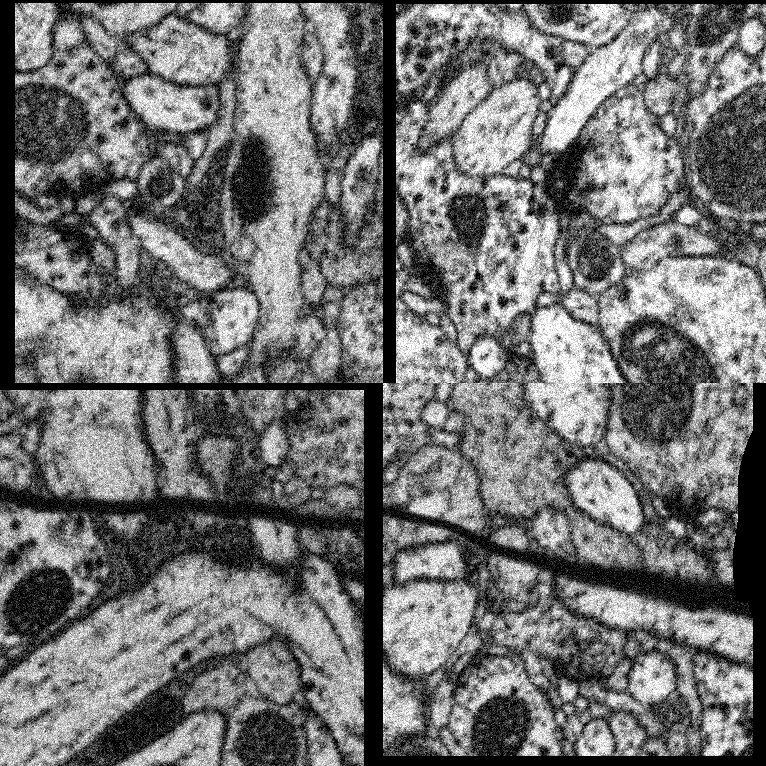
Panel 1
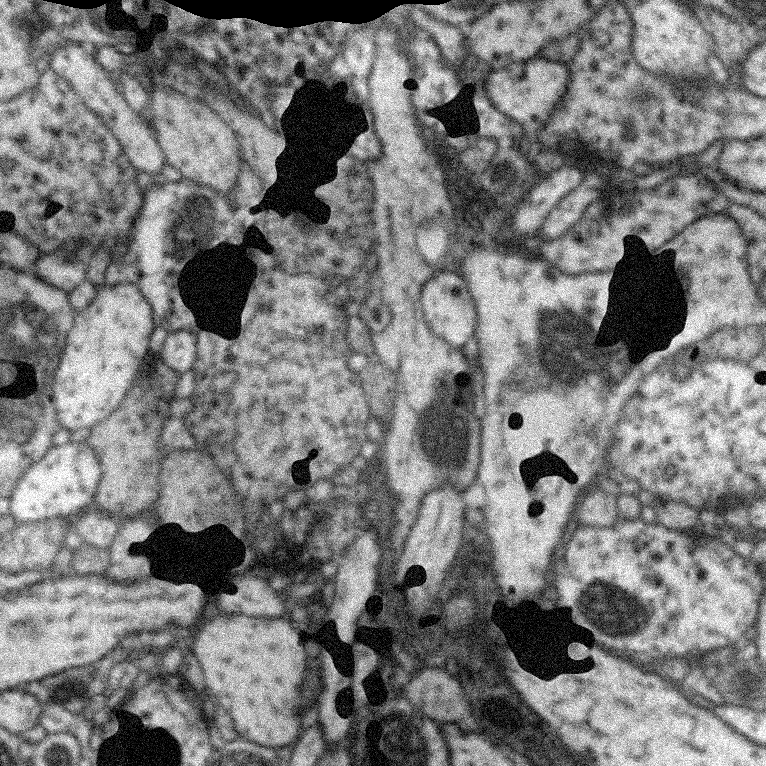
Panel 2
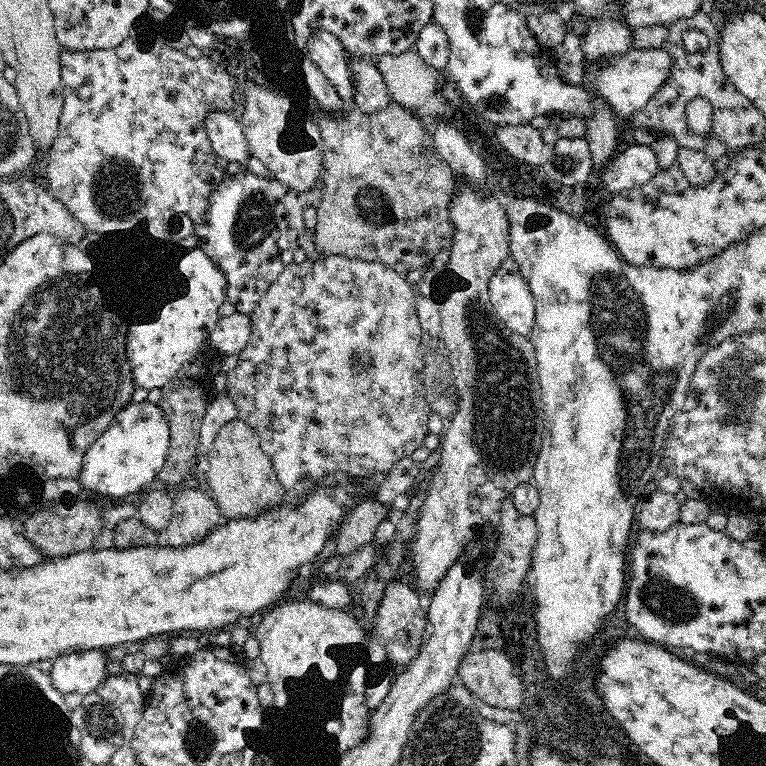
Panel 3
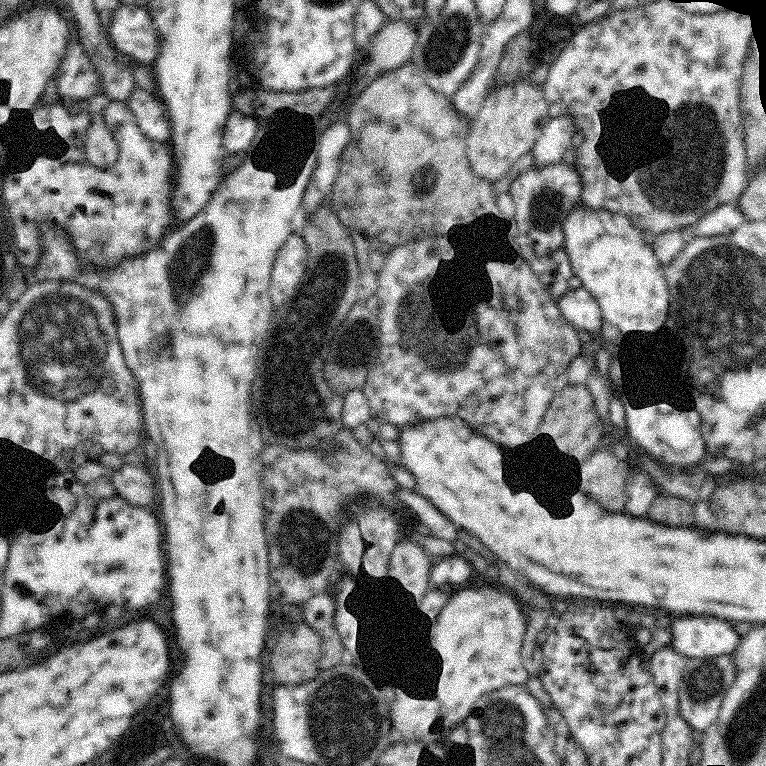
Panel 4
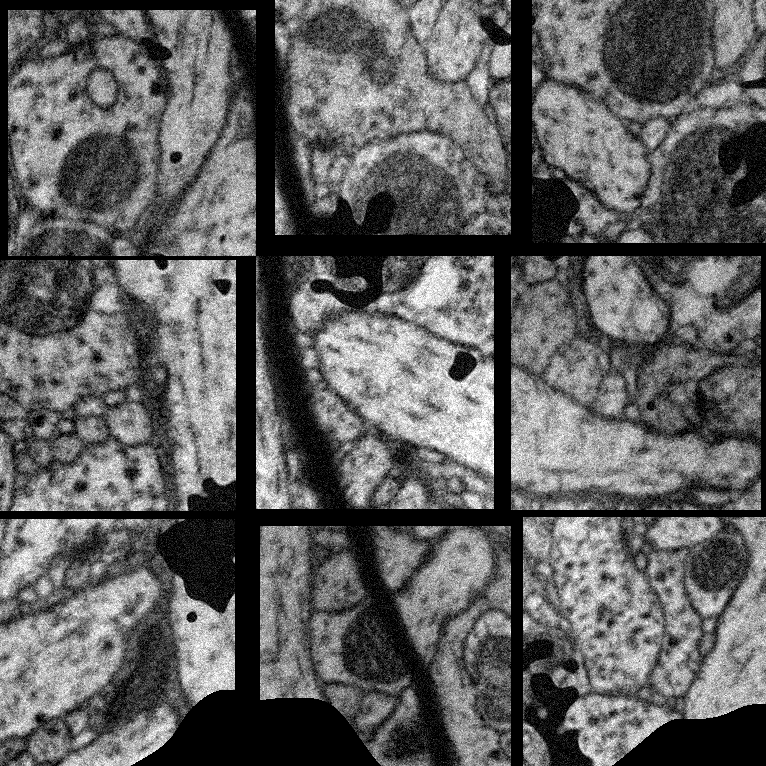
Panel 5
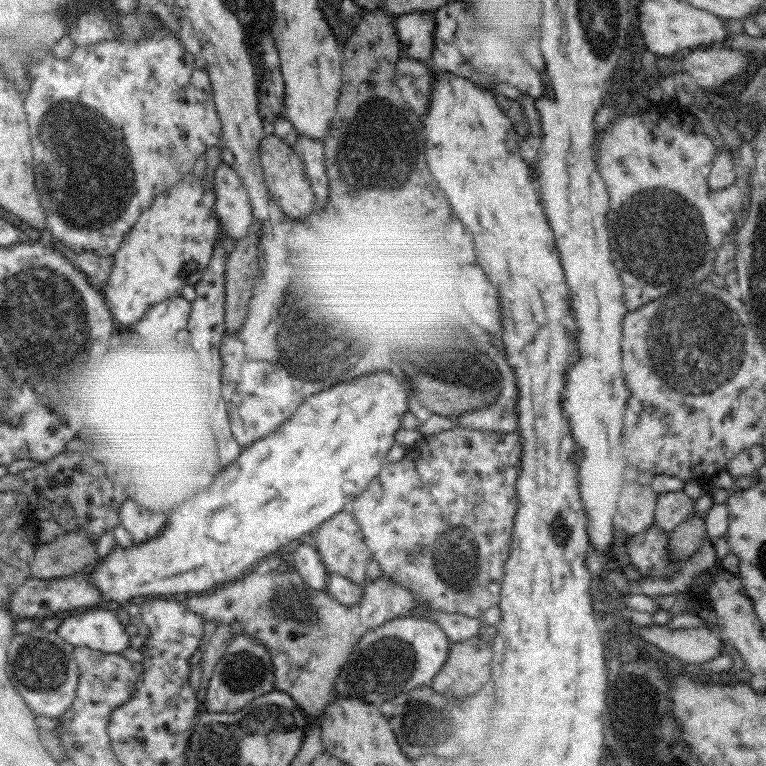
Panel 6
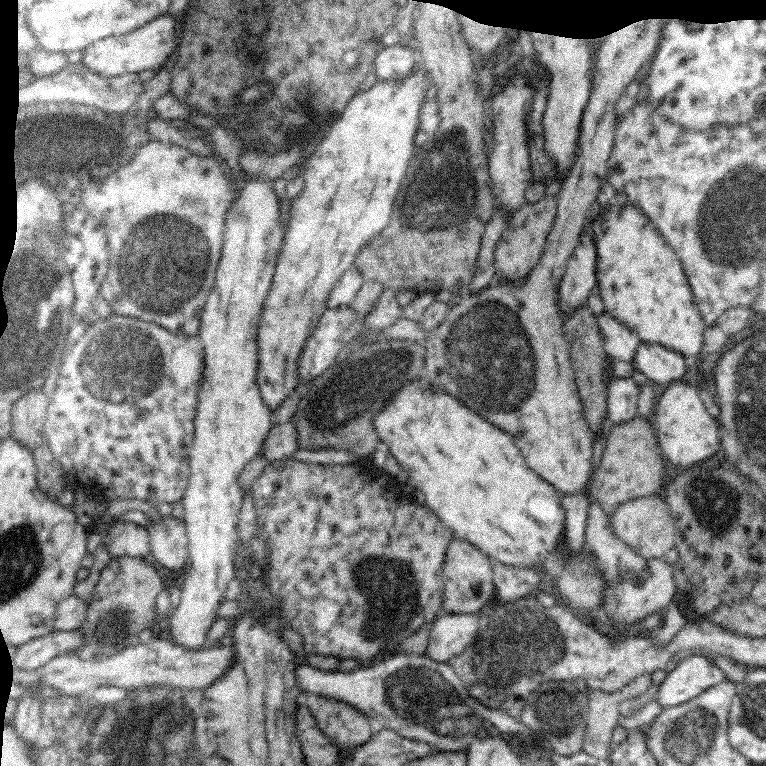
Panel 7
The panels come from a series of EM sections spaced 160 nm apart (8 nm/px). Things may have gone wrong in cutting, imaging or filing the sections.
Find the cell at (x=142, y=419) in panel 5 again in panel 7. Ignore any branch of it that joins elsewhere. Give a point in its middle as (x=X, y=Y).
(x=169, y=543)

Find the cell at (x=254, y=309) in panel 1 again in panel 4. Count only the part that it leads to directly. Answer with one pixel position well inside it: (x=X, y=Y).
(x=290, y=264)

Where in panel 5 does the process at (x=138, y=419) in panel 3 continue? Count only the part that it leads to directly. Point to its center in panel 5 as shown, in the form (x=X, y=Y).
(x=624, y=306)

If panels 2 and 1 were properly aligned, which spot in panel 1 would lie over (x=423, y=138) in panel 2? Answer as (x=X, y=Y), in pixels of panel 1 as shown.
(x=251, y=150)

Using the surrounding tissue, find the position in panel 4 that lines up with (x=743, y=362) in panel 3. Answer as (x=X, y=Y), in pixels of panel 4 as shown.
(x=55, y=324)

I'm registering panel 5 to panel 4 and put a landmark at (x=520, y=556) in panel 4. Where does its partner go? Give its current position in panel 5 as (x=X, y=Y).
(x=486, y=456)

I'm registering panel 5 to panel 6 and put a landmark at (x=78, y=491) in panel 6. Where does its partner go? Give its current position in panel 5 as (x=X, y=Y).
(x=663, y=377)

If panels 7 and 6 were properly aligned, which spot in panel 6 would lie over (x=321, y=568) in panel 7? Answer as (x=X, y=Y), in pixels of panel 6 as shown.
(x=484, y=536)

